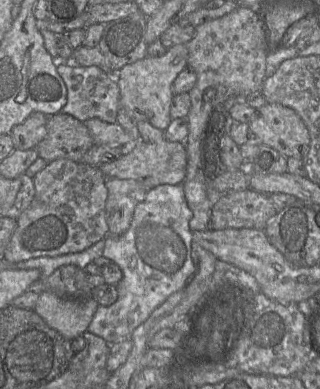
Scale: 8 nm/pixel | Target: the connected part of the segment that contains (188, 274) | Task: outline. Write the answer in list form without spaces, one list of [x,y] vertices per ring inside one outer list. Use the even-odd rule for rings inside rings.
[[[162,184],[148,189],[143,201],[137,204],[128,230],[120,236],[108,234],[105,237],[103,256],[117,264],[122,270],[123,277],[117,284],[117,300],[109,306],[98,305],[97,310],[88,326],[88,330],[102,337],[109,344],[130,339],[133,331],[152,312],[158,308],[173,293],[183,289],[195,273],[191,258],[193,241],[189,222],[193,216],[187,205],[182,184]]]

